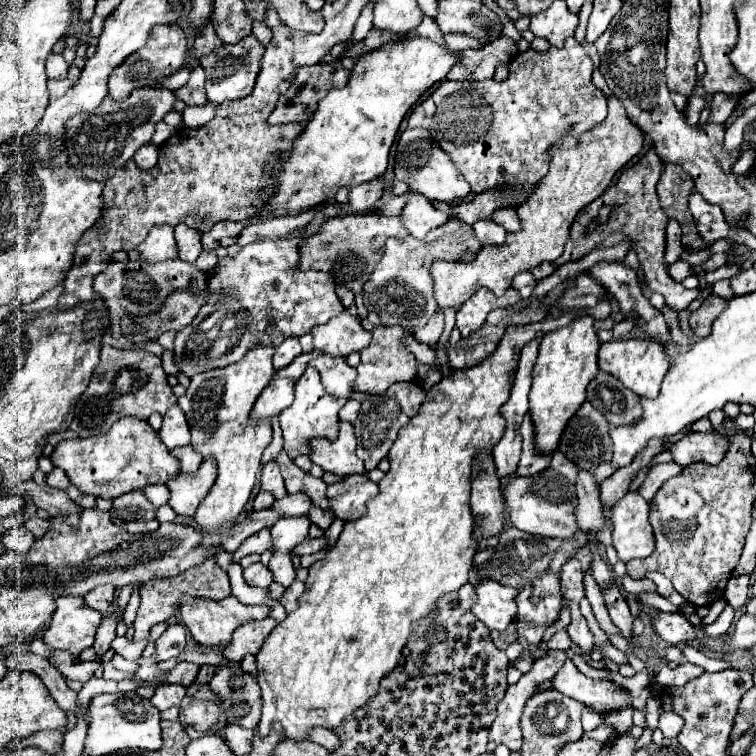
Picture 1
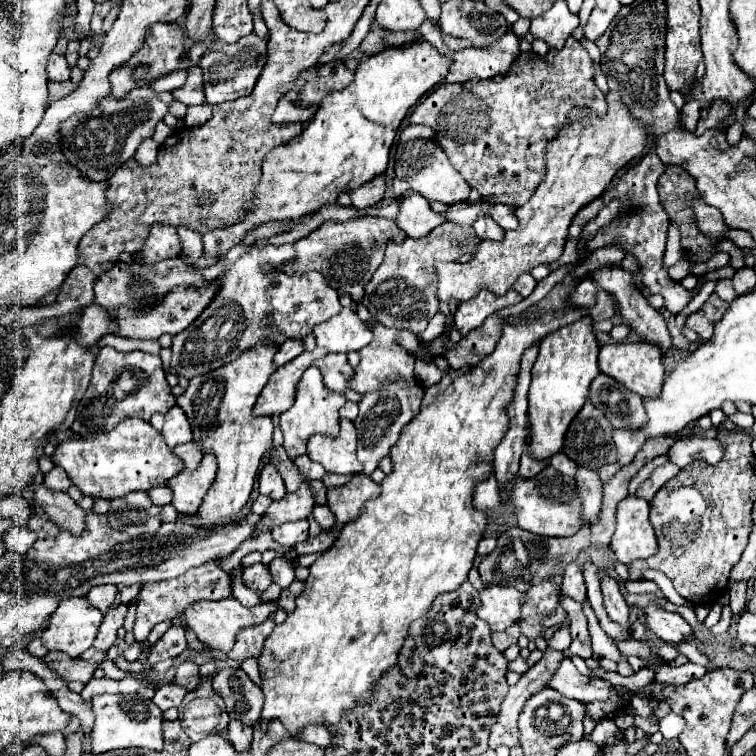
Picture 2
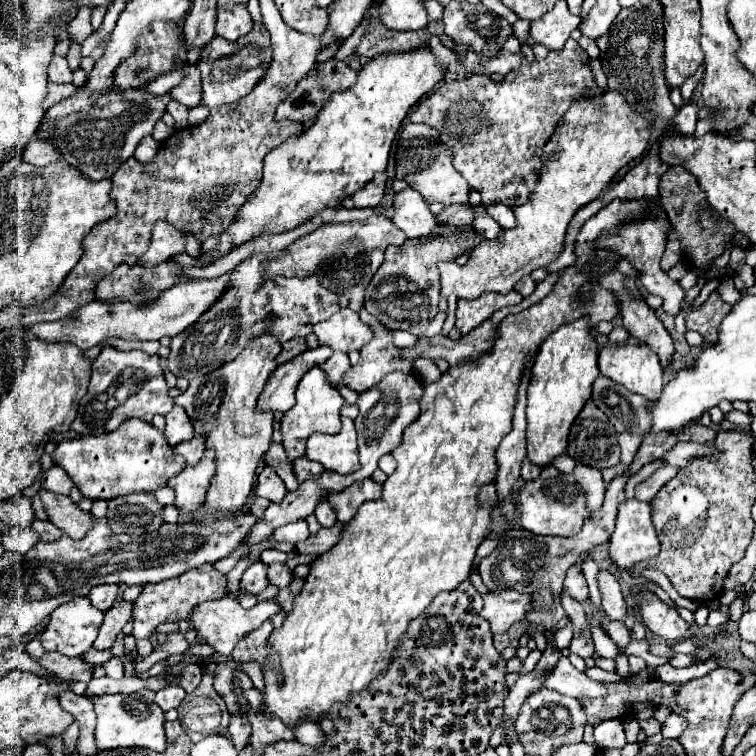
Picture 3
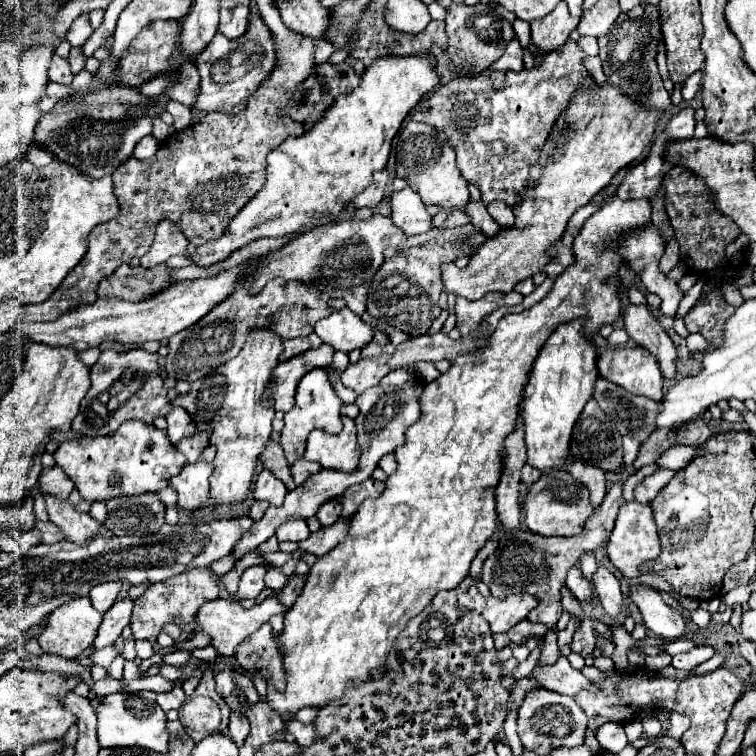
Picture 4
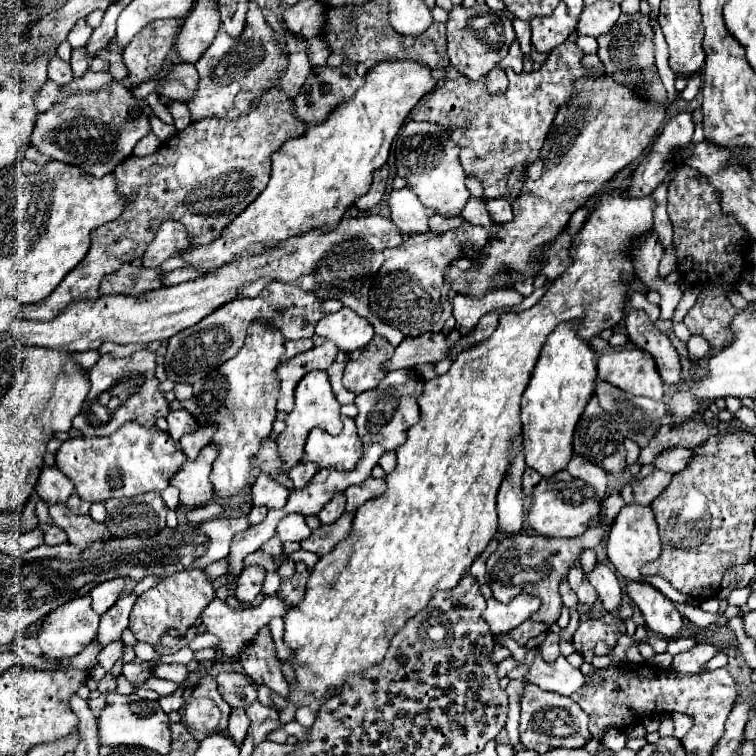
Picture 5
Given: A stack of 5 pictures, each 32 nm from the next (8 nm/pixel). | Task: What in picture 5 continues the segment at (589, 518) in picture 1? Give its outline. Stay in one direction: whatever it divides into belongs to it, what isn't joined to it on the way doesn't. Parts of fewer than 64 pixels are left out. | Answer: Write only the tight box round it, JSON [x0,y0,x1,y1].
[566,456,608,498]

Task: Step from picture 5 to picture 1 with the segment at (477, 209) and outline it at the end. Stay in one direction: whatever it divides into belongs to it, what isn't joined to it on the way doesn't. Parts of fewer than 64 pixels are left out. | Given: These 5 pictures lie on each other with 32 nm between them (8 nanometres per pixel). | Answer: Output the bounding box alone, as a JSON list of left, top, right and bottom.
[474,220,506,244]

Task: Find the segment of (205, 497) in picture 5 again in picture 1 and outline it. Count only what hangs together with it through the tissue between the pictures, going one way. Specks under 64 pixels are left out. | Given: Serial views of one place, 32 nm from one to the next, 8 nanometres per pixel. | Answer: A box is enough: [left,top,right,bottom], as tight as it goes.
[166,458,216,518]

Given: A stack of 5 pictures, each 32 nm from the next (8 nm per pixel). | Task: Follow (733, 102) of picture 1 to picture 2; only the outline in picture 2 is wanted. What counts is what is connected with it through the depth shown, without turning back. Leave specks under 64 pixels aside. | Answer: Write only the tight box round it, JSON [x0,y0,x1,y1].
[695,100,731,135]

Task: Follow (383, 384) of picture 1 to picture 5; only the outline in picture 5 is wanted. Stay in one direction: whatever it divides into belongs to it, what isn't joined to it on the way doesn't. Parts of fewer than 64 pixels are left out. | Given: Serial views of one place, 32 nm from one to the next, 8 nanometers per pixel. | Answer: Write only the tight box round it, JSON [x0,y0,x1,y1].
[344,336,394,394]

